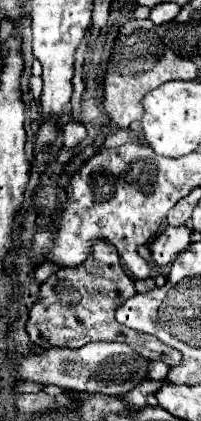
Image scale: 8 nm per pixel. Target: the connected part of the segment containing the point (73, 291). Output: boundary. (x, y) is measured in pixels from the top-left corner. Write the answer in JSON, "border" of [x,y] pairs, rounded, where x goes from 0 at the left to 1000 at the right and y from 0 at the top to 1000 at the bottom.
{"border":[[[473,570],[458,577],[458,608],[418,627],[279,646],[199,679],[199,708],[149,732],[129,784],[149,808],[219,831],[269,822],[398,827],[458,808],[577,808],[647,817],[657,831],[697,836],[736,855],[796,855],[836,869],[896,865],[905,841],[886,831],[836,827],[776,808],[776,798],[677,789],[577,760],[577,732],[667,698],[667,665],[607,637],[577,589],[522,570]]]}

